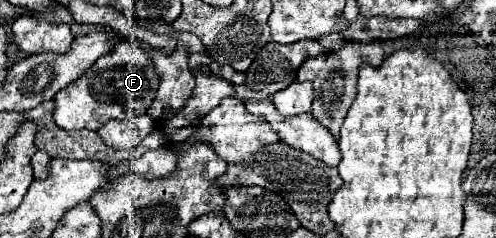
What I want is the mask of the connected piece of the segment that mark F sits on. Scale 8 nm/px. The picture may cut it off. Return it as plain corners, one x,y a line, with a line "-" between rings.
126,39
122,43
116,43
110,53
100,57
84,77
76,79
54,97
56,103
54,121
58,127
66,131
70,129
96,131
108,119
128,119
146,113
156,95
156,87
158,75
154,73
150,59
140,49
140,43

